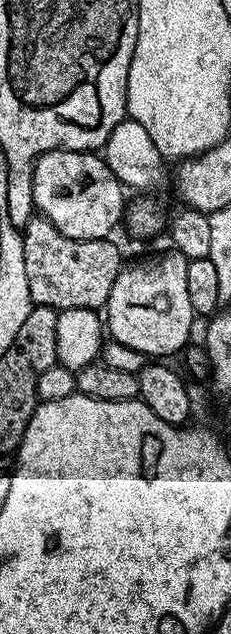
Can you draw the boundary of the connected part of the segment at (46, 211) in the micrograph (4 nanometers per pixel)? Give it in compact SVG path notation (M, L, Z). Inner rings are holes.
M51 150L41 154L35 159L32 168L32 180L30 183L32 198L36 201L35 209L43 217L50 220L62 236L70 236L74 240L98 240L108 238L115 226L121 225L126 209L125 187L120 185L119 180L110 172L110 168L104 163L103 157L96 152L83 150Z

